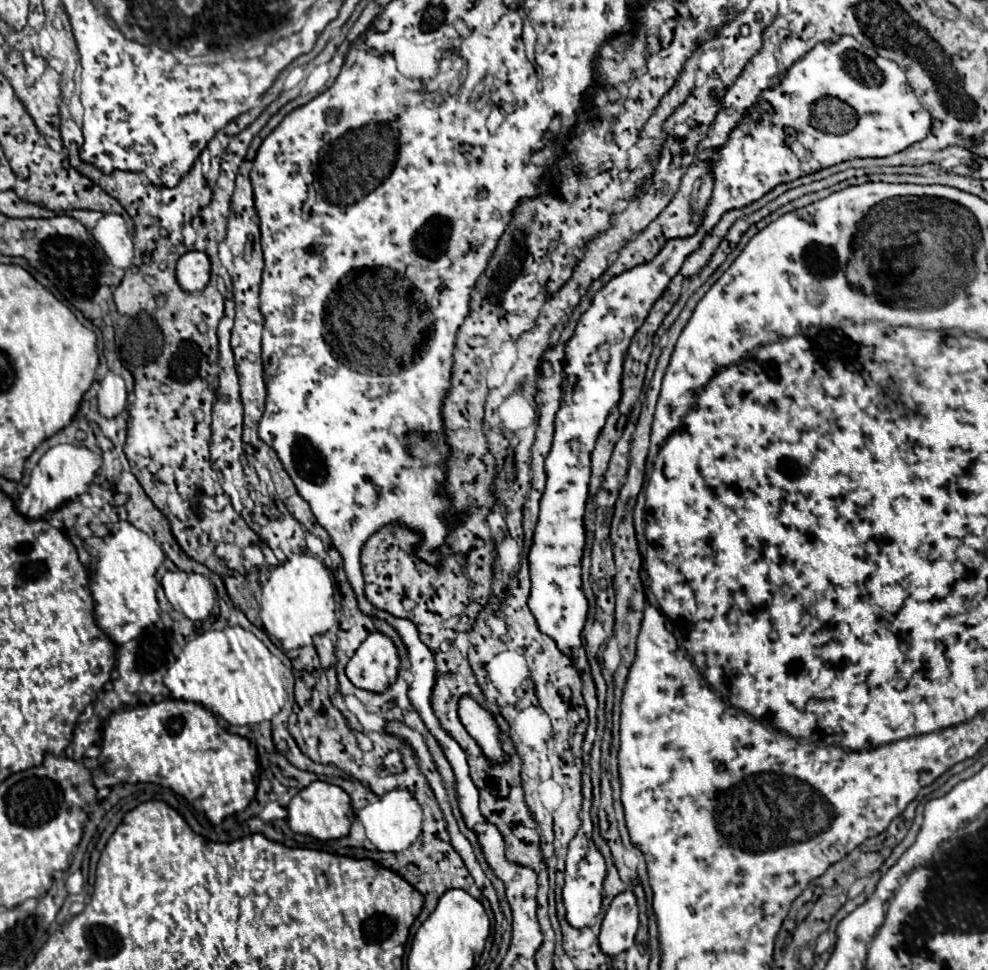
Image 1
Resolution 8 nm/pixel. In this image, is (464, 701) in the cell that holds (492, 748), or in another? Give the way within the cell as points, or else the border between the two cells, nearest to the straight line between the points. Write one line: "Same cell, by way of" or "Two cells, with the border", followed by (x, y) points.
Same cell, by way of (477, 725)

